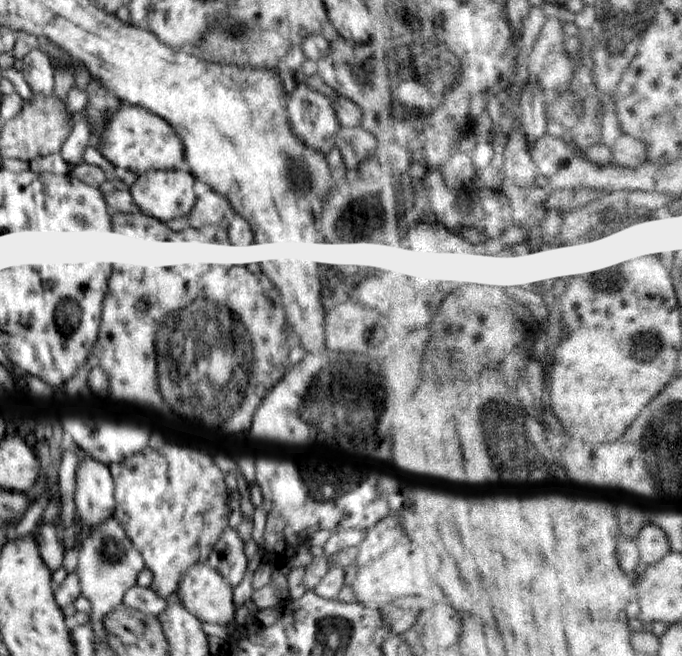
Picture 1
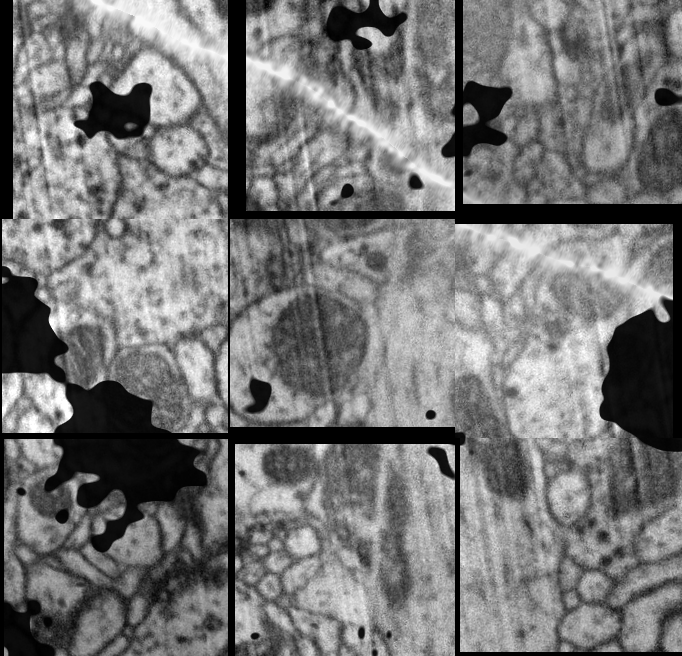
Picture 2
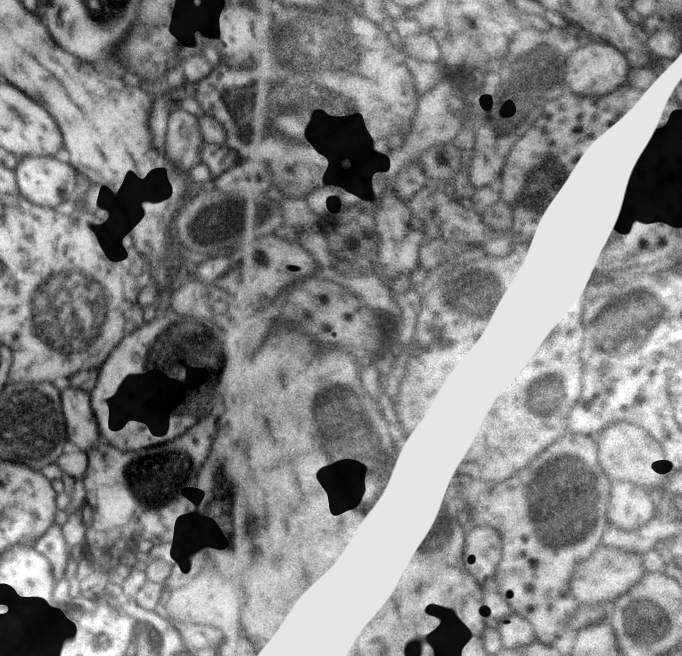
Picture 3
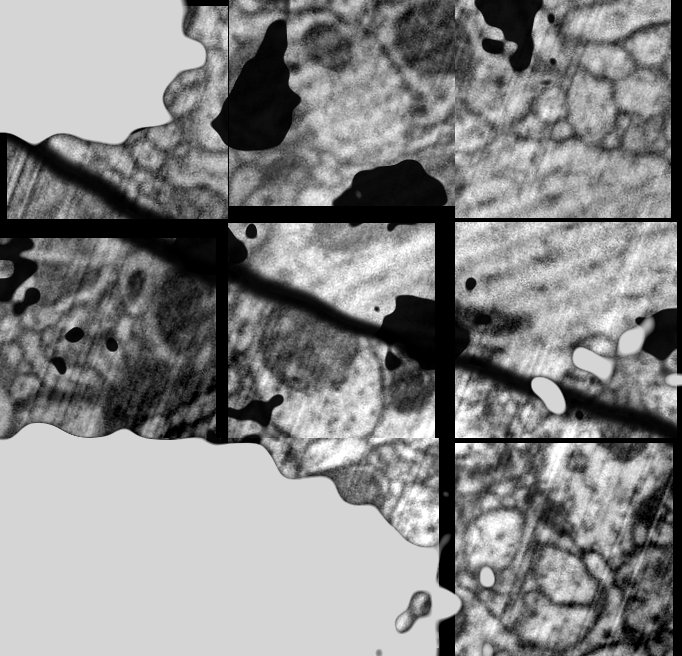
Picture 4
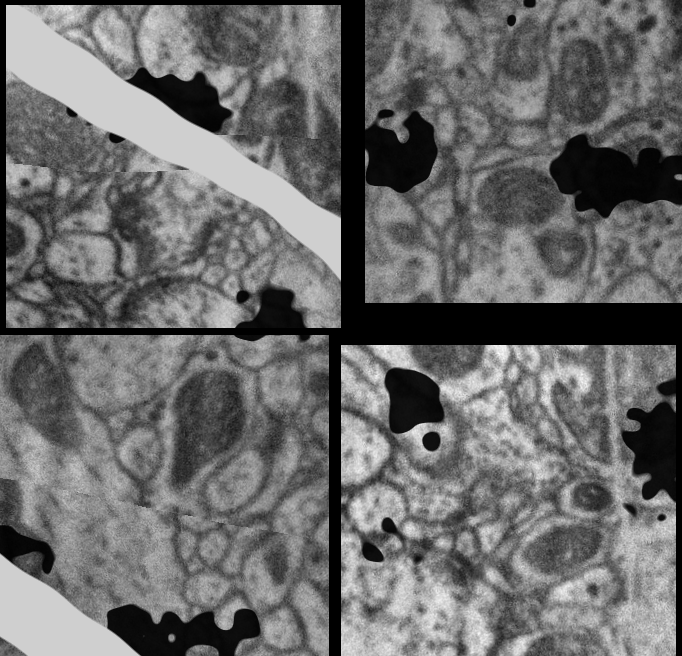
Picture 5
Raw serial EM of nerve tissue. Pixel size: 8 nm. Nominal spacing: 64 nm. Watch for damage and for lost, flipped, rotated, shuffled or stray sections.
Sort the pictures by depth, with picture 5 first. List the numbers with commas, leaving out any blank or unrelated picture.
5, 2, 4, 3, 1

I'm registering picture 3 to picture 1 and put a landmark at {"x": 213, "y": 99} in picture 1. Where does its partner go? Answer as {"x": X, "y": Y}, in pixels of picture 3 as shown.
{"x": 100, "y": 107}

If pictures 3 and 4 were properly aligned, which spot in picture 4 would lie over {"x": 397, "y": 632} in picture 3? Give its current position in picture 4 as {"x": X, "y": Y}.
{"x": 547, "y": 237}

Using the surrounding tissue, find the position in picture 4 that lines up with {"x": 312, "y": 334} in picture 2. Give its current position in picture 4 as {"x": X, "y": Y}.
{"x": 297, "y": 349}

